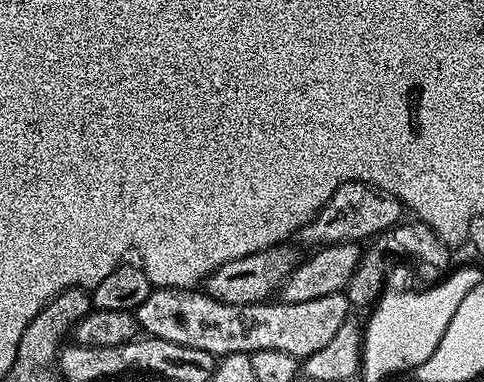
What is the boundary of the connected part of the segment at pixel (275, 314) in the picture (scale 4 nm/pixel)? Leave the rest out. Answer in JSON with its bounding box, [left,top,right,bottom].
[135,288,351,358]

